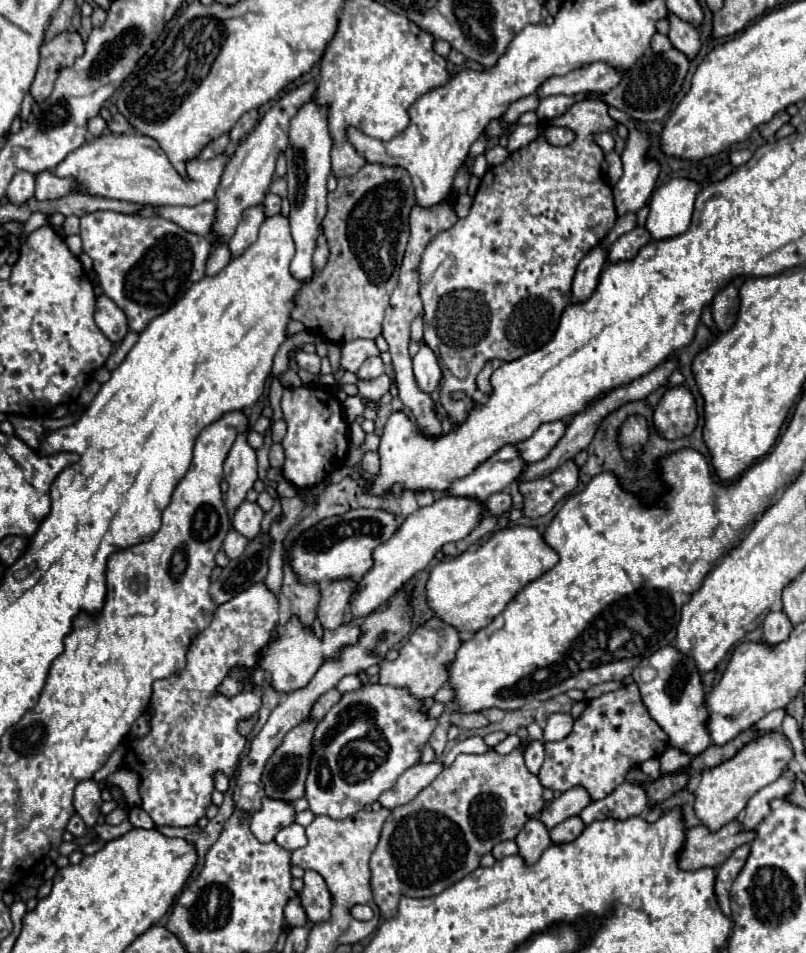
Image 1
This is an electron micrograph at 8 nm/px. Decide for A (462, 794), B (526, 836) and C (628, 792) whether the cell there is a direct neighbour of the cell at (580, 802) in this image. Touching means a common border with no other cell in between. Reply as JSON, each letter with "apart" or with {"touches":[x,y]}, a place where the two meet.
{"A":{"touches":[541,810]},"B":{"touches":[542,823]},"C":{"touches":[583,807]}}

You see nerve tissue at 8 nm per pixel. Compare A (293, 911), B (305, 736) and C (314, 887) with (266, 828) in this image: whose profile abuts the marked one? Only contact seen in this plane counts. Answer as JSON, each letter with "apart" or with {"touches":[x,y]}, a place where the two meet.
{"A":"apart","B":{"touches":[278,800]},"C":"apart"}

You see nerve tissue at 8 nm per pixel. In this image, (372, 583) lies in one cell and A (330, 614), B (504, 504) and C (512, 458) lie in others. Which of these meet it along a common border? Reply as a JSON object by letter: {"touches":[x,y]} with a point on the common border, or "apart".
{"A":{"touches":[349,600]},"B":{"touches":[484,510]},"C":{"touches":[462,496]}}

